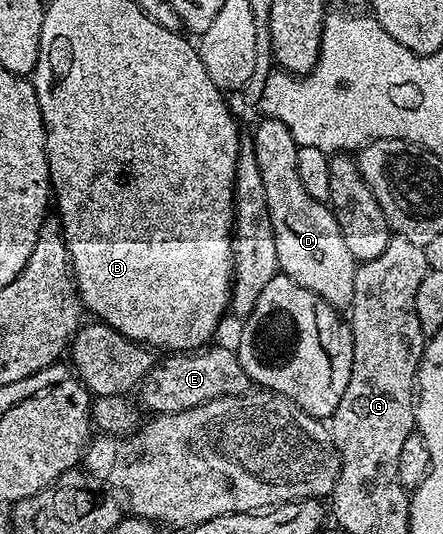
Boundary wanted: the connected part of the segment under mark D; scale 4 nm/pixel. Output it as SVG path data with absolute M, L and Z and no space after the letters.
M260 119L260 124L253 131L257 166L261 166L261 182L265 182L265 194L269 198L269 218L273 222L273 234L277 242L277 262L279 272L287 276L297 286L305 286L305 290L313 290L325 302L340 310L350 309L353 302L353 278L357 262L353 254L349 254L345 238L341 238L341 226L337 226L337 218L330 207L317 198L309 198L305 186L301 186L301 177L297 175L297 150L293 134L289 134L289 126L281 126L276 120Z

